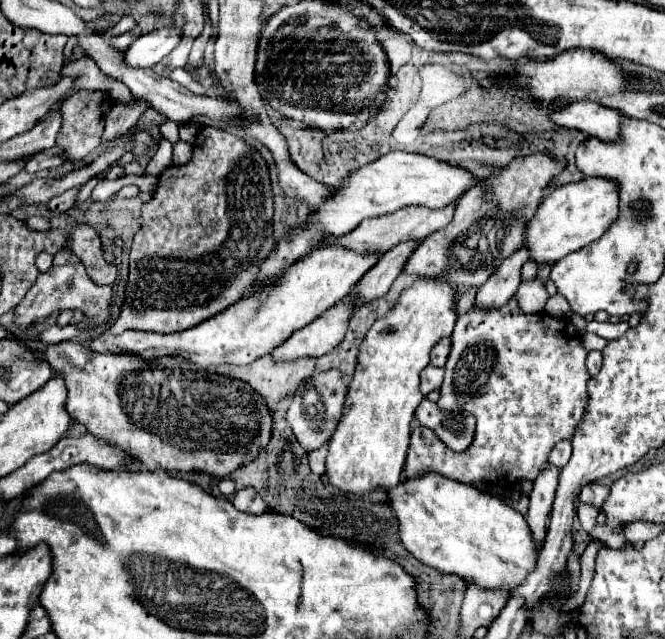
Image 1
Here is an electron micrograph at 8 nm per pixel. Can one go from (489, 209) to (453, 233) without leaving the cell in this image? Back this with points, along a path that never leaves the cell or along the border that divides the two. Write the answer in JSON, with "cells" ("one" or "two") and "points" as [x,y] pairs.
{"cells":"one","points":[[466,223]]}

